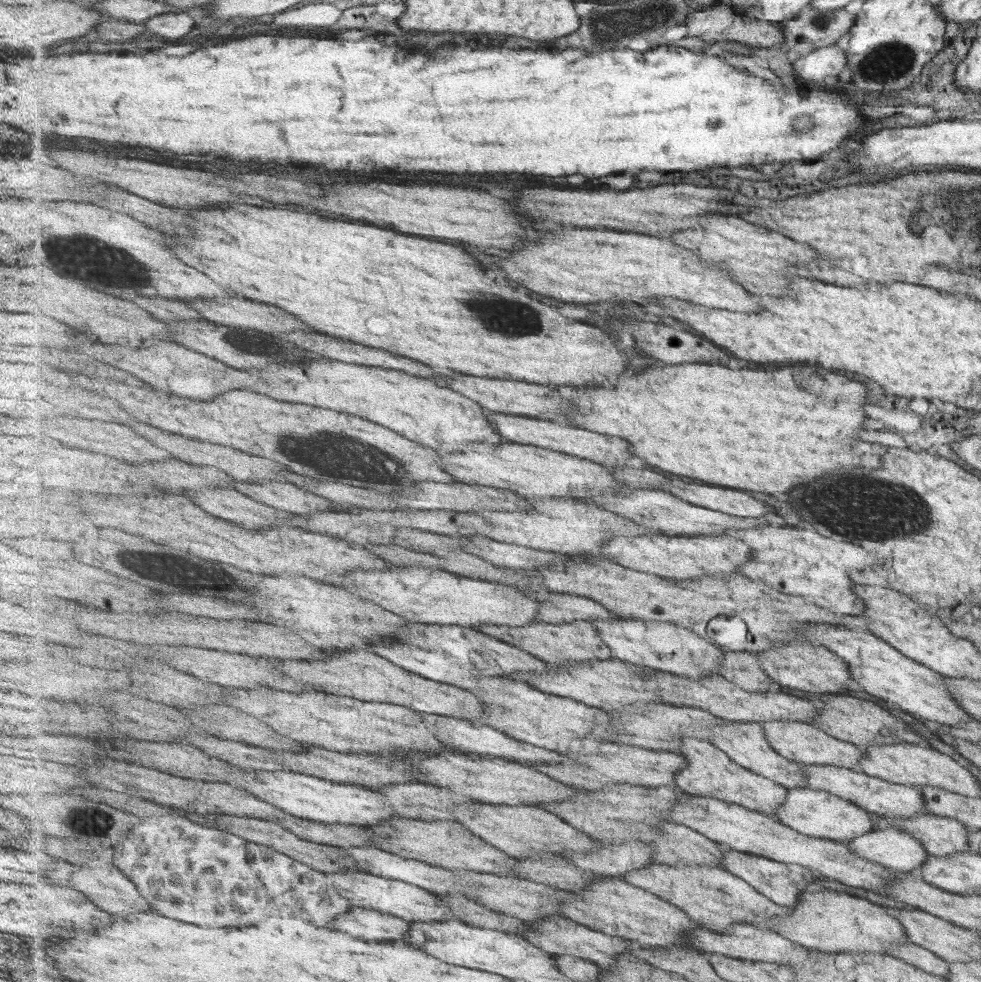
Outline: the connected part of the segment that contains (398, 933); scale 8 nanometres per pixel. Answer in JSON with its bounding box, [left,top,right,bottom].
[334,905,411,942]

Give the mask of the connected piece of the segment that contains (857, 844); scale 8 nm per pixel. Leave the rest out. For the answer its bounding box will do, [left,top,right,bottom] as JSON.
[845,825,929,873]

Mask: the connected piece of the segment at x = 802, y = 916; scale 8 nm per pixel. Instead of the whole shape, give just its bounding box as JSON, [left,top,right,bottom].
[774,888,906,953]

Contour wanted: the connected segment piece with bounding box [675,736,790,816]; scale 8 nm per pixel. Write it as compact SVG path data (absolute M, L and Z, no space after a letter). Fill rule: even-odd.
M680 736L682 740L679 753L688 760L688 766L676 774L675 784L691 795L710 796L725 802L748 807L773 816L784 805L789 796L789 788L773 779L765 778L748 767L735 762L724 750L714 745L711 740Z

